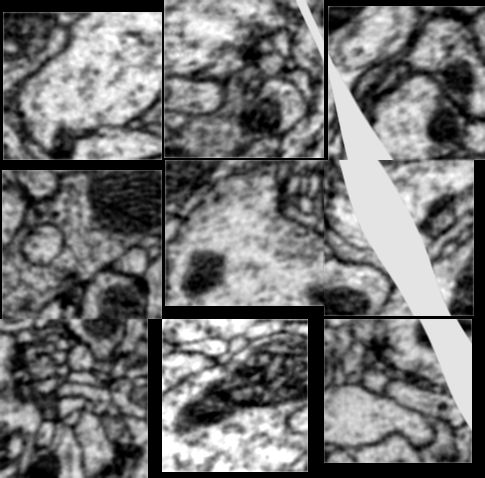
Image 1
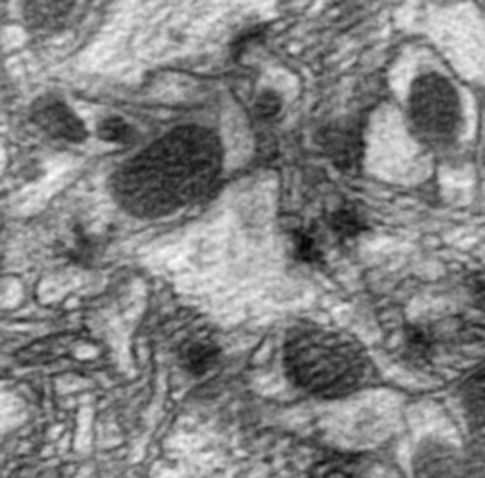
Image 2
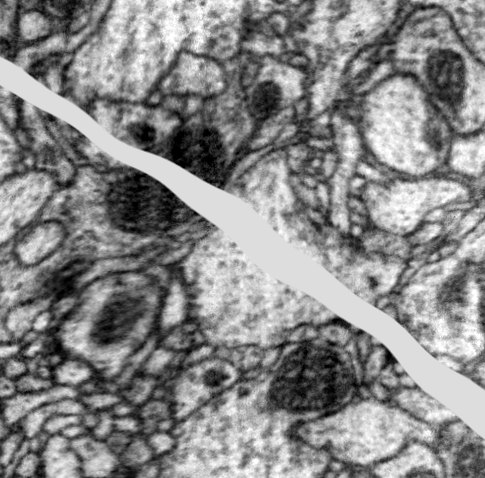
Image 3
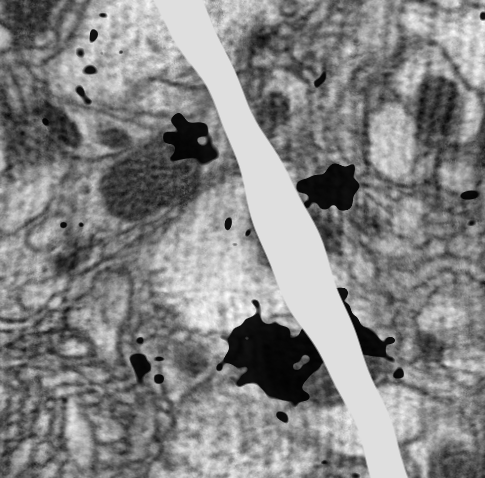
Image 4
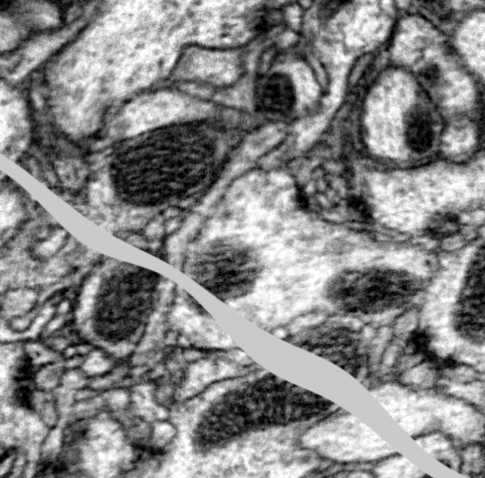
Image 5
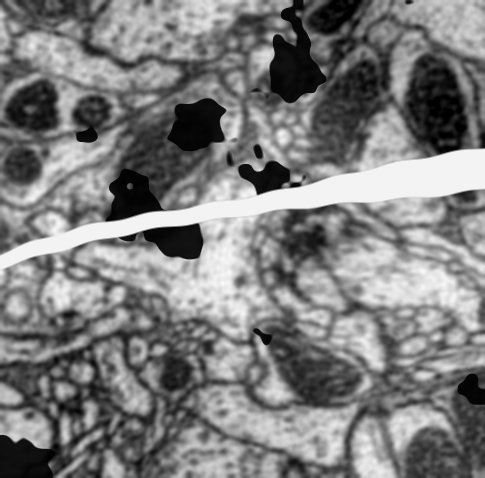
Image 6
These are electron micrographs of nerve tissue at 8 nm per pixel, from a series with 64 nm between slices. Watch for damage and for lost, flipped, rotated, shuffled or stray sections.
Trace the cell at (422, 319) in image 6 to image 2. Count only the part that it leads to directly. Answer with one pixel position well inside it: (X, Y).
(430, 302)

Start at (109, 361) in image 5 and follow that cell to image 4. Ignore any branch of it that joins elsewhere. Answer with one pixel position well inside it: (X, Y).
(73, 348)

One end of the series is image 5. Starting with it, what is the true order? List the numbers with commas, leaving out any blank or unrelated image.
5, 1, 3, 4, 2, 6

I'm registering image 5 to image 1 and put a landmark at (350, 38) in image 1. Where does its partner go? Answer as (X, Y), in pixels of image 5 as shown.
(349, 17)

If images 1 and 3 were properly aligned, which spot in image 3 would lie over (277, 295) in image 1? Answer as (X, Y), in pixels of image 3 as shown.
(291, 311)

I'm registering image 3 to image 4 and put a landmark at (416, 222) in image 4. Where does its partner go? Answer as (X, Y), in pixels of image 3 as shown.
(415, 213)

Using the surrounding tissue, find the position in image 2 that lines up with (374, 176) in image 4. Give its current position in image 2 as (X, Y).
(366, 179)

